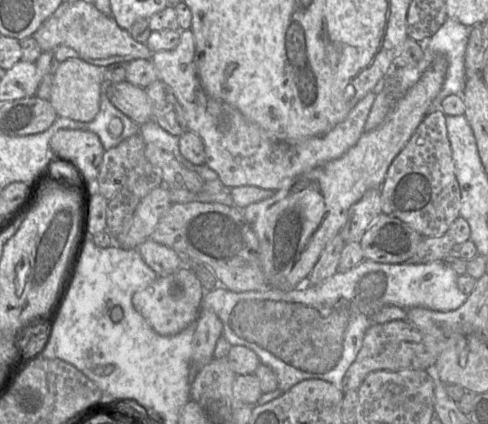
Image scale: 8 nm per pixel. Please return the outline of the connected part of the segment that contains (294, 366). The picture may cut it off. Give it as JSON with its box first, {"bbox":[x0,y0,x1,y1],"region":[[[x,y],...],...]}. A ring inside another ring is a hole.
{"bbox":[201,260,467,391],"region":[[[363,260],[347,272],[337,272],[318,285],[305,290],[279,290],[233,292],[215,288],[205,291],[201,308],[212,310],[223,324],[222,336],[232,346],[244,346],[259,357],[261,364],[270,367],[277,376],[278,389],[288,391],[308,379],[319,379],[342,389],[348,368],[355,361],[364,335],[372,325],[372,317],[386,306],[405,310],[412,307],[449,312],[461,307],[467,295],[458,289],[458,274],[444,261],[426,264],[387,264]]]}

